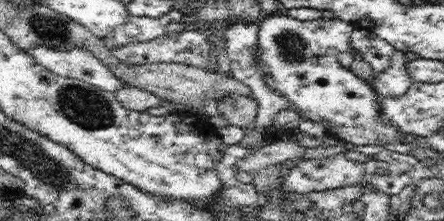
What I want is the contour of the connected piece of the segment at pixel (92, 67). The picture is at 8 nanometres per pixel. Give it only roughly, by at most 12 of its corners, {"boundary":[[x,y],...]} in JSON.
{"boundary":[[36,46],[33,58],[62,77],[106,91],[125,84],[84,48]]}

